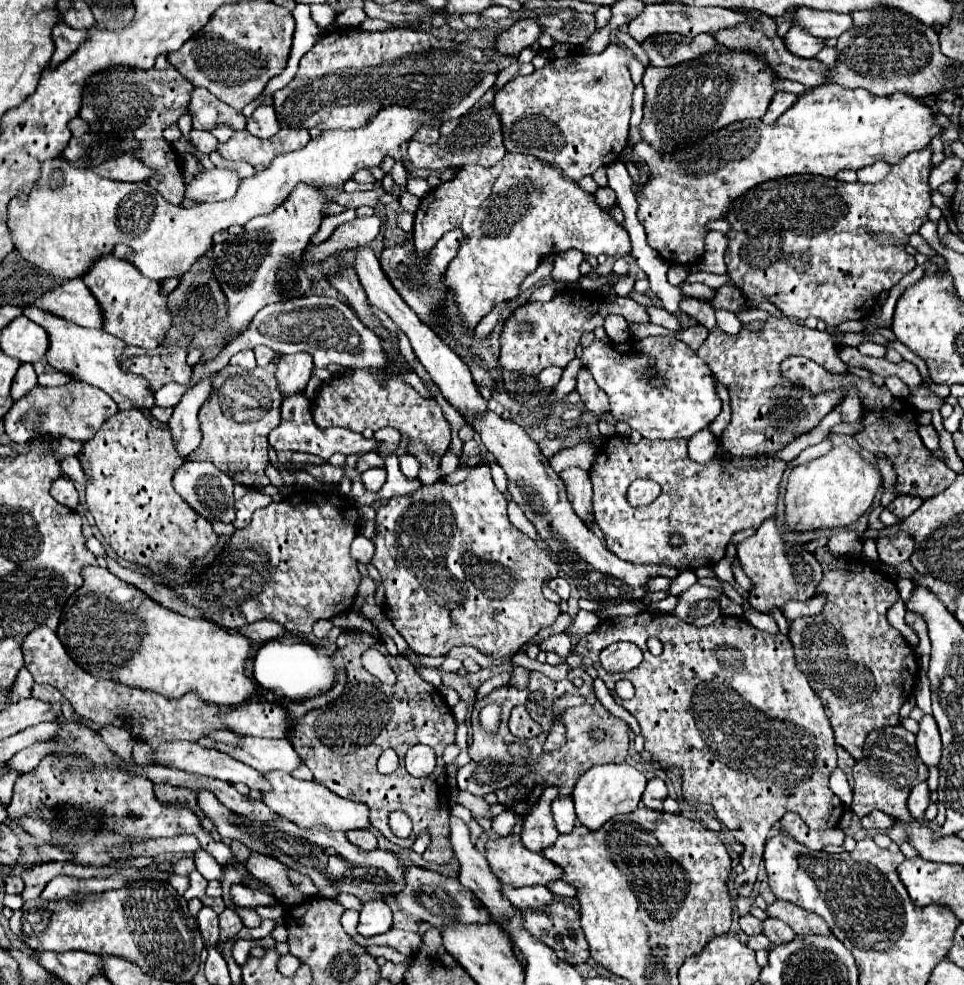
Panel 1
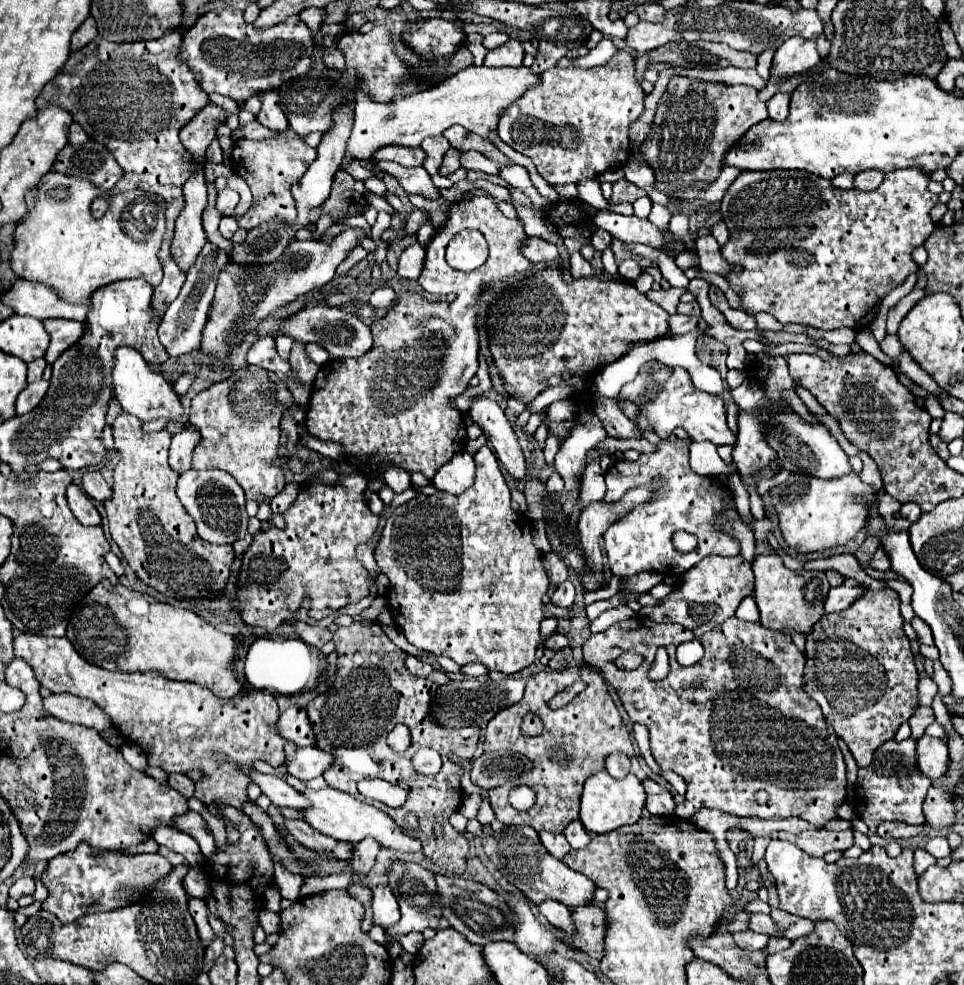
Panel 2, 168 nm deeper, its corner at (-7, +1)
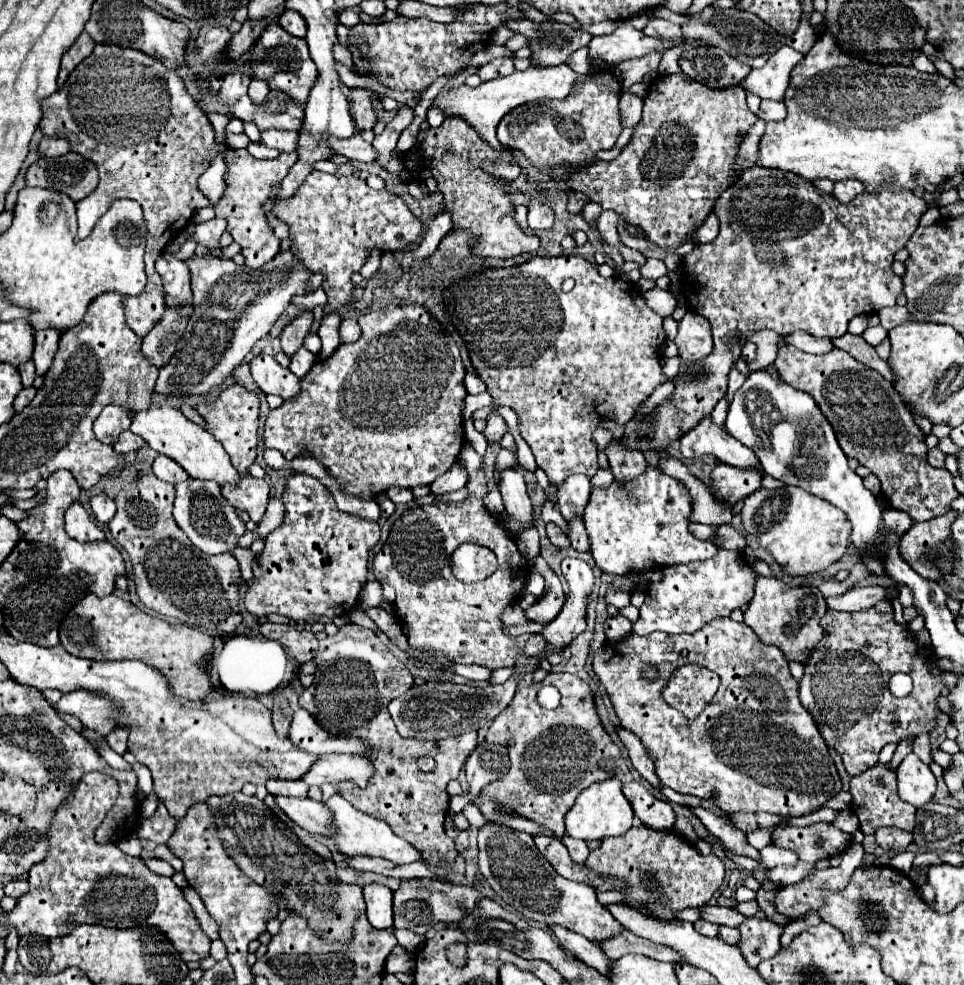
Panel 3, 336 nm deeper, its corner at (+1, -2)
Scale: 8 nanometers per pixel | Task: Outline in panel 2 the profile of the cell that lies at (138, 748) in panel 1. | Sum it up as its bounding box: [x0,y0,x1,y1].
[168,775,194,797]

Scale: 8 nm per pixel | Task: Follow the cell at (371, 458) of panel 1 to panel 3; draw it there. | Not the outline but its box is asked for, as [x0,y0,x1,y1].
[386,488,414,504]

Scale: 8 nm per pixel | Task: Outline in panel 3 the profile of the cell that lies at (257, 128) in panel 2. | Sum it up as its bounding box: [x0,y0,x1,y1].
[248,144,280,158]

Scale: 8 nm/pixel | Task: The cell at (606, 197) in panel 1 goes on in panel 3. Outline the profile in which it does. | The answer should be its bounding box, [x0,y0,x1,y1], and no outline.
[564,74,756,248]

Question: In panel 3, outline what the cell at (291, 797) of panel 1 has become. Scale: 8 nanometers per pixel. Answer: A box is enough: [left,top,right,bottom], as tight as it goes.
[324,796,422,864]

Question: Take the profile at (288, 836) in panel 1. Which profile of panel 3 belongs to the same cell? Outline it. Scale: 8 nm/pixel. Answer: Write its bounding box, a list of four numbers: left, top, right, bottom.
[394,878,484,934]

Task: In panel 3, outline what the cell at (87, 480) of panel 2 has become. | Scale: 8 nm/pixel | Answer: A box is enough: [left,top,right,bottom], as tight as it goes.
[90,494,116,524]

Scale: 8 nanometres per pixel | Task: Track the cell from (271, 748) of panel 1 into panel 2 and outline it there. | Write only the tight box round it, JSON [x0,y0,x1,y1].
[284,747,332,781]

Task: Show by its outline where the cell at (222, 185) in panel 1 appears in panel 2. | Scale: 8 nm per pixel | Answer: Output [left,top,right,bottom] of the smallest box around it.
[218,187,240,215]

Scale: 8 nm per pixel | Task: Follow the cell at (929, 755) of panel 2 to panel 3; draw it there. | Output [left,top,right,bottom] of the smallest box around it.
[898,752,936,808]

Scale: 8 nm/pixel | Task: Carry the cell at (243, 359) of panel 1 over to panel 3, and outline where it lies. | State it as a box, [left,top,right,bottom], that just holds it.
[250,354,300,400]

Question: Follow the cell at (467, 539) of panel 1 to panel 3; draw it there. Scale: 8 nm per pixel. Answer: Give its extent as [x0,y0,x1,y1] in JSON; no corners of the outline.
[374,442,528,670]

